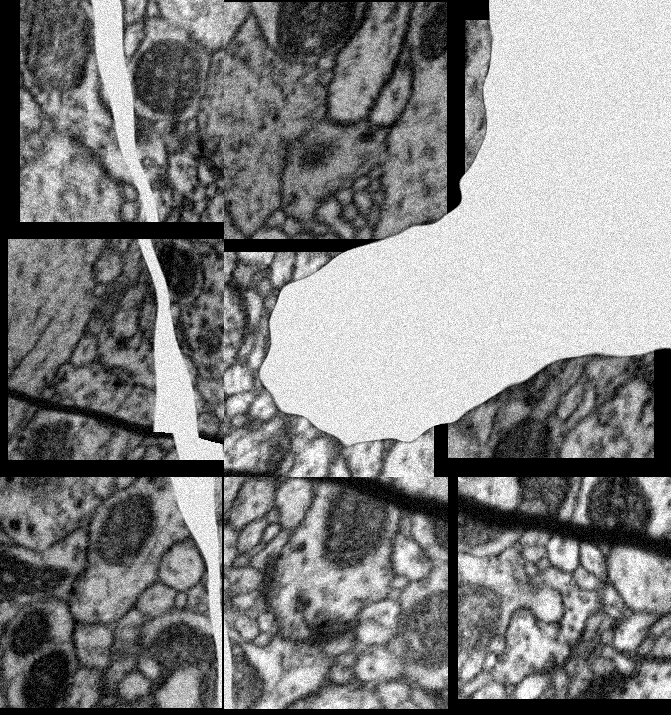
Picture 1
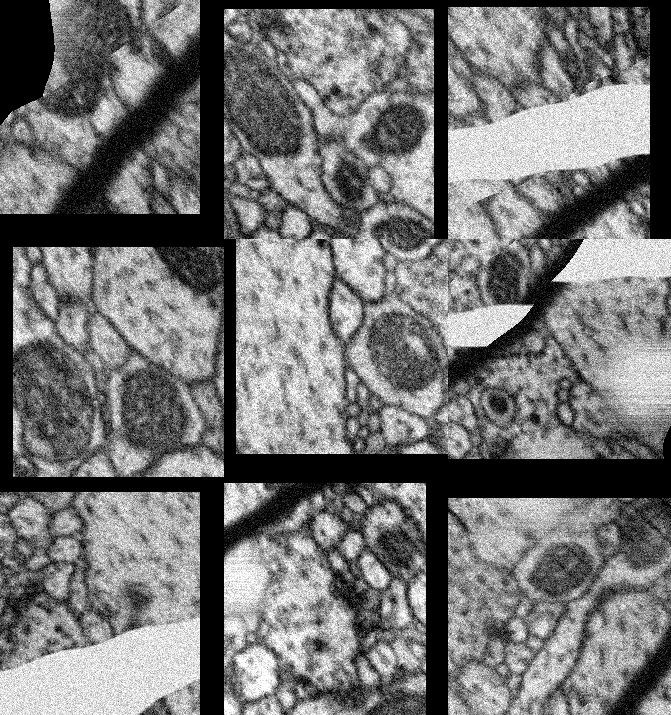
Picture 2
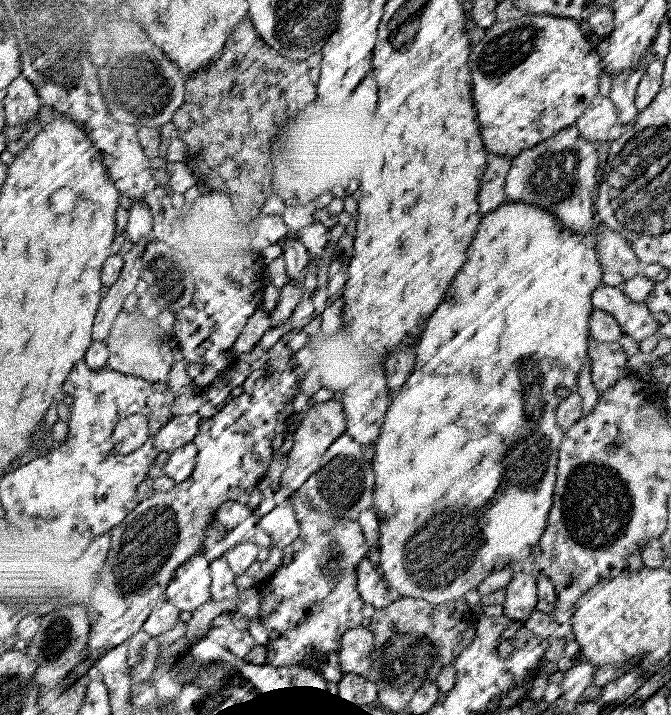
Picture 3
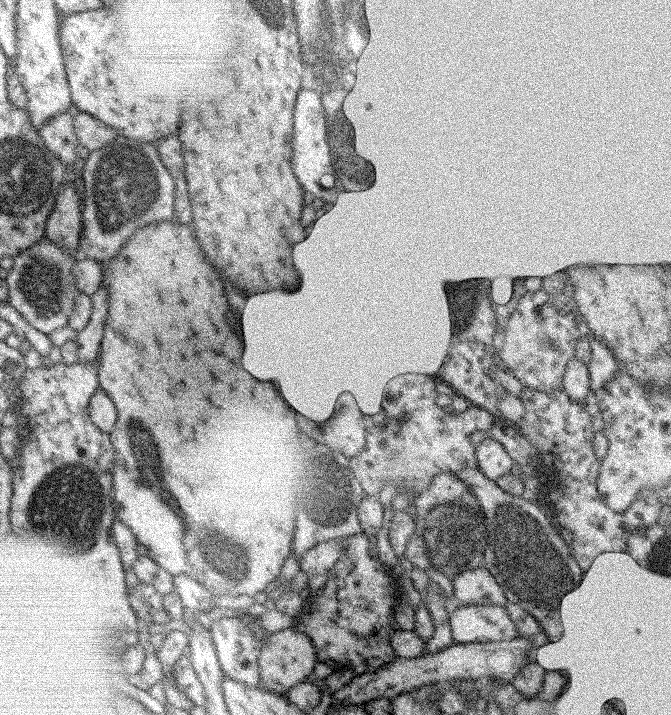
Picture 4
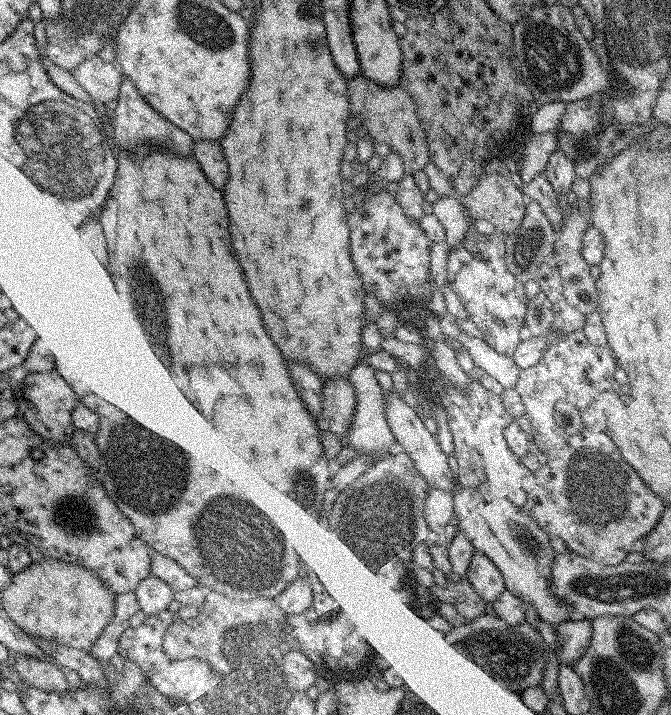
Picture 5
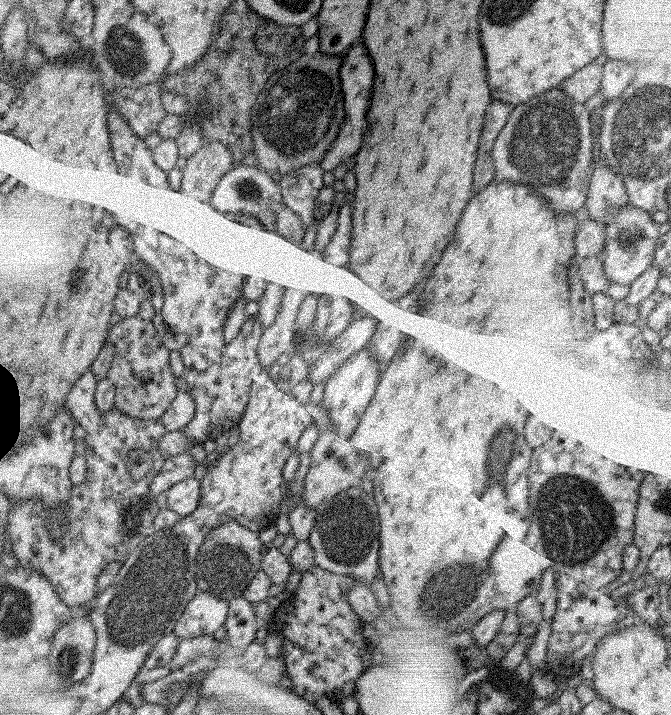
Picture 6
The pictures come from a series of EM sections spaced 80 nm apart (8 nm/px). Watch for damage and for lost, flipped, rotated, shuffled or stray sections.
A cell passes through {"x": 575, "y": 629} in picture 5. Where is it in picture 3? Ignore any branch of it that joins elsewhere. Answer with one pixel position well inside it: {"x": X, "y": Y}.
{"x": 113, "y": 667}

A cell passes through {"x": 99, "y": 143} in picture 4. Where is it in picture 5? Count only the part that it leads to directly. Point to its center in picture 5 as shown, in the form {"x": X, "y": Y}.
{"x": 99, "y": 79}

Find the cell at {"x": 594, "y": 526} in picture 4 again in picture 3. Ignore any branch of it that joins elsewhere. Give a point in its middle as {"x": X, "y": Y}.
{"x": 83, "y": 490}

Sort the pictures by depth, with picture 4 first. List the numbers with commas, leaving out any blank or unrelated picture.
4, 6, 2, 3, 1, 5

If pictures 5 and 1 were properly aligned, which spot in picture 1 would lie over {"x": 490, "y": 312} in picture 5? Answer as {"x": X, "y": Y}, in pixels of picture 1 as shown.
{"x": 219, "y": 335}

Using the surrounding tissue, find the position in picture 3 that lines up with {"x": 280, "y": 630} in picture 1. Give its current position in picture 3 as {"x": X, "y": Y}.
{"x": 273, "y": 648}

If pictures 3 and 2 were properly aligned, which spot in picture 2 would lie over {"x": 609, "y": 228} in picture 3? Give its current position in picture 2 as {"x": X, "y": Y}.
{"x": 94, "y": 460}

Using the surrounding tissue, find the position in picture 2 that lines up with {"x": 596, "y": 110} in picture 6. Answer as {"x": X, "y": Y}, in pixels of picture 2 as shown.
{"x": 102, "y": 380}

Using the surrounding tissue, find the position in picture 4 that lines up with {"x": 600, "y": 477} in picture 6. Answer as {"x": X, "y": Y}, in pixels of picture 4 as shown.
{"x": 42, "y": 464}

